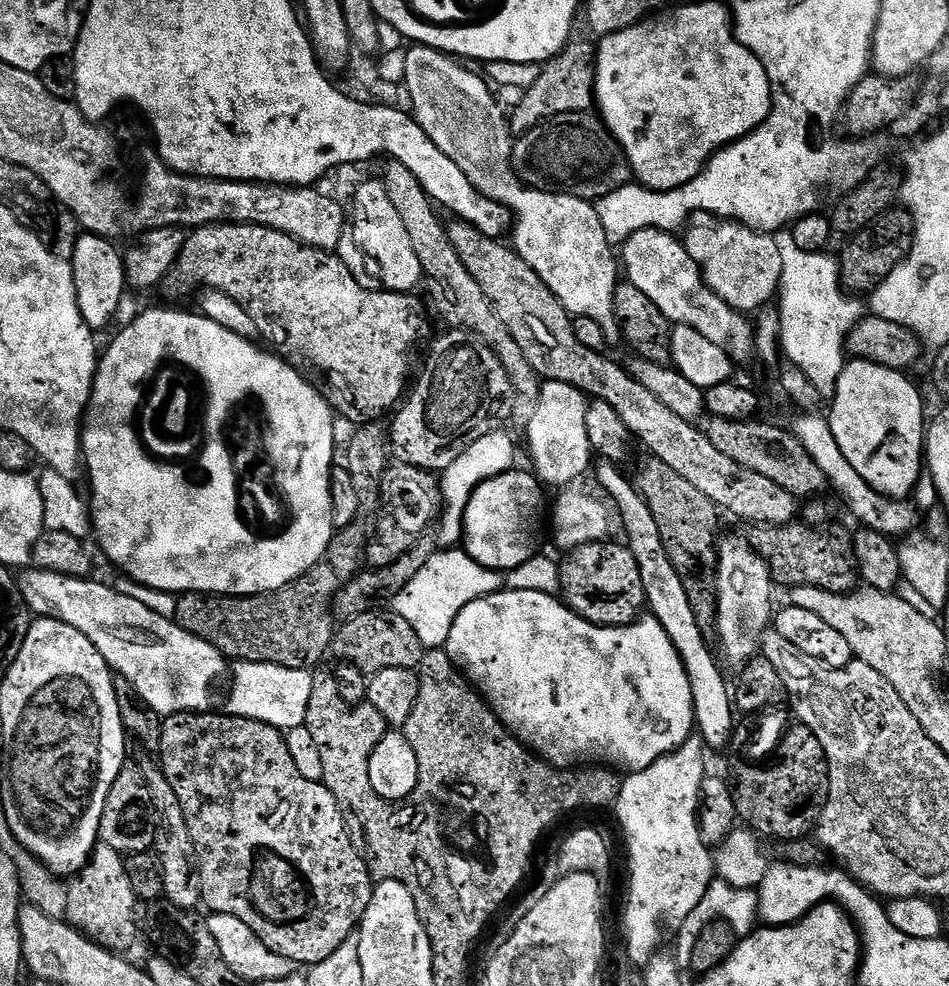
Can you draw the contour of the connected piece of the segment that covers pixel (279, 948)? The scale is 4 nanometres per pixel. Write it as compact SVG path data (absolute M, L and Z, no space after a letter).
M216 710L179 712L173 716L163 717L160 726L158 763L163 768L164 777L170 782L170 786L185 812L189 832L196 847L198 883L203 907L208 907L209 913L230 914L234 918L246 922L246 926L250 926L250 930L254 930L254 934L258 934L258 938L263 944L270 946L270 950L274 954L282 954L282 958L291 960L293 965L311 966L330 958L330 954L334 954L334 950L338 950L338 946L348 940L356 929L359 929L360 919L364 917L370 906L374 883L367 872L363 856L360 856L355 848L334 794L321 781L302 778L302 774L298 774L298 766L294 766L294 758L290 758L290 750L286 750L284 737L285 733L281 729L250 718L227 714L219 716Z

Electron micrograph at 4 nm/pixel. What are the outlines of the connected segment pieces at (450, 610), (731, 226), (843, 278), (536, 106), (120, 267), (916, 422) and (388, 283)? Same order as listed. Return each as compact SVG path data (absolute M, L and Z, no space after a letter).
M459 547L436 550L426 566L422 566L422 570L418 570L418 574L414 574L414 578L410 578L407 586L396 595L394 611L406 618L410 626L414 626L414 634L418 634L425 650L443 649L450 638L450 626L454 626L454 618L458 618L458 614L462 614L470 602L499 592L504 587L505 577L501 573L495 568L474 562L474 558L470 558L470 554Z
M704 214L693 219L684 234L684 249L699 268L705 283L736 311L755 314L779 293L782 257L769 233L756 232L744 224L737 224L735 220Z
M896 206L882 213L875 221L866 225L850 242L843 245L838 256L840 265L840 285L849 294L865 292L871 294L878 285L908 257L914 242L916 228L912 224L912 215L903 207Z
M573 39L552 60L541 67L538 82L523 89L520 105L510 112L513 133L523 134L534 130L543 120L553 120L558 114L588 112L596 98L596 50L597 45Z
M84 232L74 246L74 254L70 261L74 290L78 298L78 310L82 310L82 318L86 326L94 330L104 328L116 316L120 303L126 293L124 279L124 257L121 249L116 249L111 239L106 236L95 236L93 232Z
M853 359L840 368L836 390L830 397L832 413L827 413L846 462L874 486L878 494L907 501L926 468L926 419L924 400L903 371Z
M383 179L368 180L357 186L352 196L352 208L350 204L350 235L374 265L376 275L387 291L409 294L417 291L420 280L425 279L422 262L418 262L410 234L398 210L390 202L390 194L386 194Z

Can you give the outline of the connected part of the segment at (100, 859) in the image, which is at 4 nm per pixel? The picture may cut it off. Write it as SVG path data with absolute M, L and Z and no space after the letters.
M97 844L88 864L71 877L68 889L67 923L80 929L89 940L109 950L124 950L136 940L136 907L138 901L126 874L124 856L114 846Z

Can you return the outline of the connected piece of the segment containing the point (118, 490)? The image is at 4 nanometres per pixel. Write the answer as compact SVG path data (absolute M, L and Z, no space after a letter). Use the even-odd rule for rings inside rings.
M152 308L149 312L142 313L137 320L130 321L113 338L112 345L105 352L103 349L102 355L99 357L98 367L96 369L96 381L92 384L92 402L88 405L86 419L82 429L82 443L84 446L83 463L86 465L86 474L88 472L92 478L90 528L94 536L96 532L96 540L100 543L100 548L104 551L105 558L110 563L117 564L120 567L119 571L123 575L130 577L131 580L138 581L145 588L153 588L154 590L162 590L163 592L173 594L183 594L185 592L217 592L219 596L257 596L263 592L276 592L282 586L286 586L290 582L294 582L302 574L306 574L306 570L310 570L310 566L314 566L314 562L318 562L318 558L322 558L322 554L326 554L326 550L332 541L334 535L332 526L332 470L334 461L332 459L336 456L335 422L337 423L337 421L334 419L331 406L316 393L315 386L308 383L287 360L281 358L275 351L267 350L268 352L263 352L259 348L261 346L259 343L242 338L238 334L228 330L226 326L218 326L218 322L214 322L202 314L197 314L195 311L193 312L179 312L176 308ZM227 416L232 420L236 420L237 426L240 427L237 432L228 432ZM219 480L228 480L225 482L224 488L219 484Z

